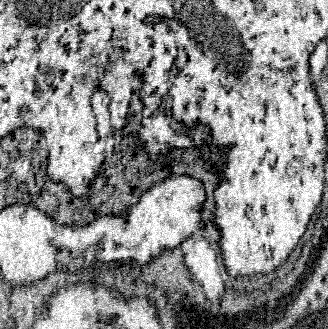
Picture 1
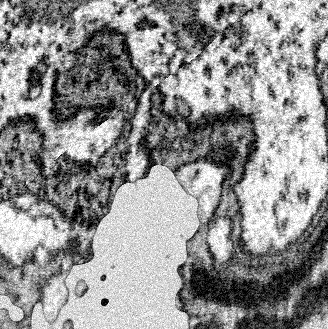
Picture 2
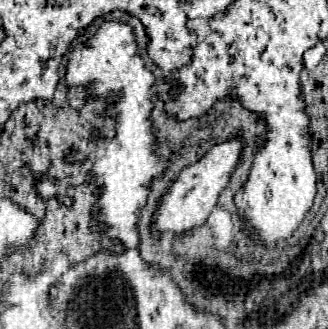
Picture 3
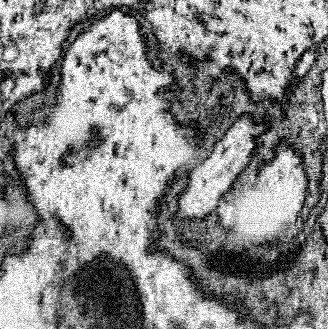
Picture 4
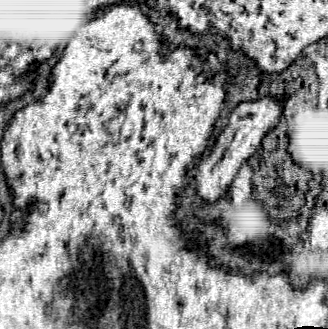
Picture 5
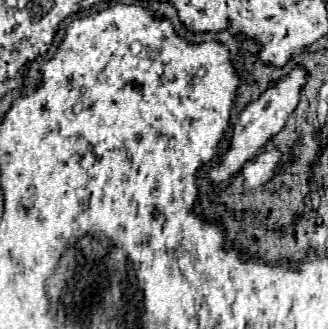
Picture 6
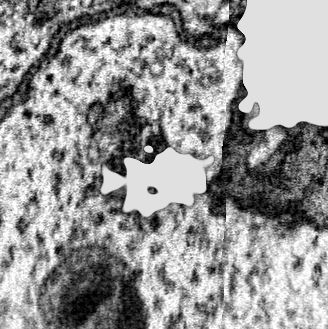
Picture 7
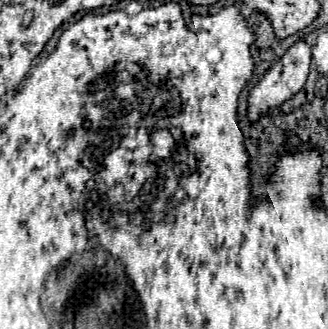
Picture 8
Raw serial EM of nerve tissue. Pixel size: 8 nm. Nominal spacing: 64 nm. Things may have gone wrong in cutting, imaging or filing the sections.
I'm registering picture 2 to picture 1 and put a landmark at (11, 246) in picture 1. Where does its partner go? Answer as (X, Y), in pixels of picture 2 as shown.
(21, 237)

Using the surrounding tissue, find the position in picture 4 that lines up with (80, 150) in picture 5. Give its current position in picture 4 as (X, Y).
(81, 148)

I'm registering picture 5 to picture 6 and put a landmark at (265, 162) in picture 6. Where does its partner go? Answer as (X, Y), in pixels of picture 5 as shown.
(263, 159)

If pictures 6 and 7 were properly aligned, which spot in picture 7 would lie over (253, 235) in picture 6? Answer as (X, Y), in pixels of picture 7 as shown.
(253, 223)

